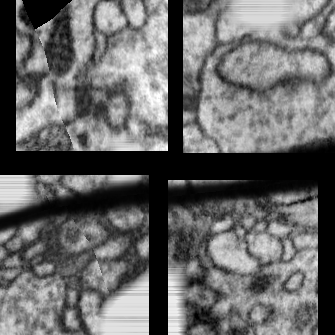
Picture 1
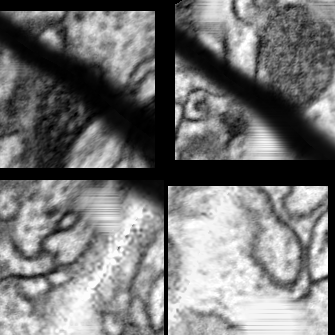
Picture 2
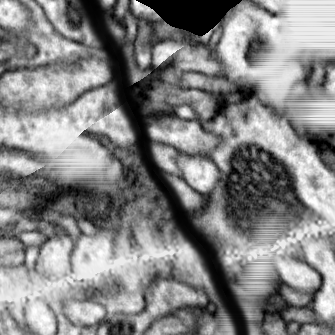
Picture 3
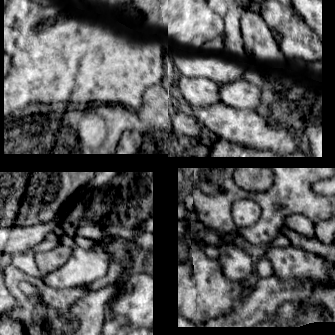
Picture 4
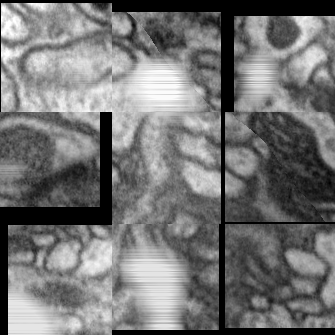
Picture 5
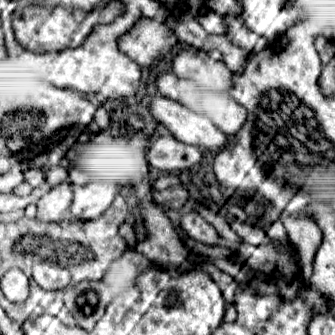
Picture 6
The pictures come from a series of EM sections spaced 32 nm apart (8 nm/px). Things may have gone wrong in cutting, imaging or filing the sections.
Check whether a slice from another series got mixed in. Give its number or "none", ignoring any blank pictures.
none

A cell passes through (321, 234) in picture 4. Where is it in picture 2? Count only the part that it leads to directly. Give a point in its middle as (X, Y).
(122, 301)

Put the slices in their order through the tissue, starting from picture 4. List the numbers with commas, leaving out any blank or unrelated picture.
4, 2, 1, 5, 3, 6

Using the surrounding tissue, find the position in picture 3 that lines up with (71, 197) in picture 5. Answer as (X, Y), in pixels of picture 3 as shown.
(81, 212)

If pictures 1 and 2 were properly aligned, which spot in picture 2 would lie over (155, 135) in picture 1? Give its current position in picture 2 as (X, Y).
(64, 40)

